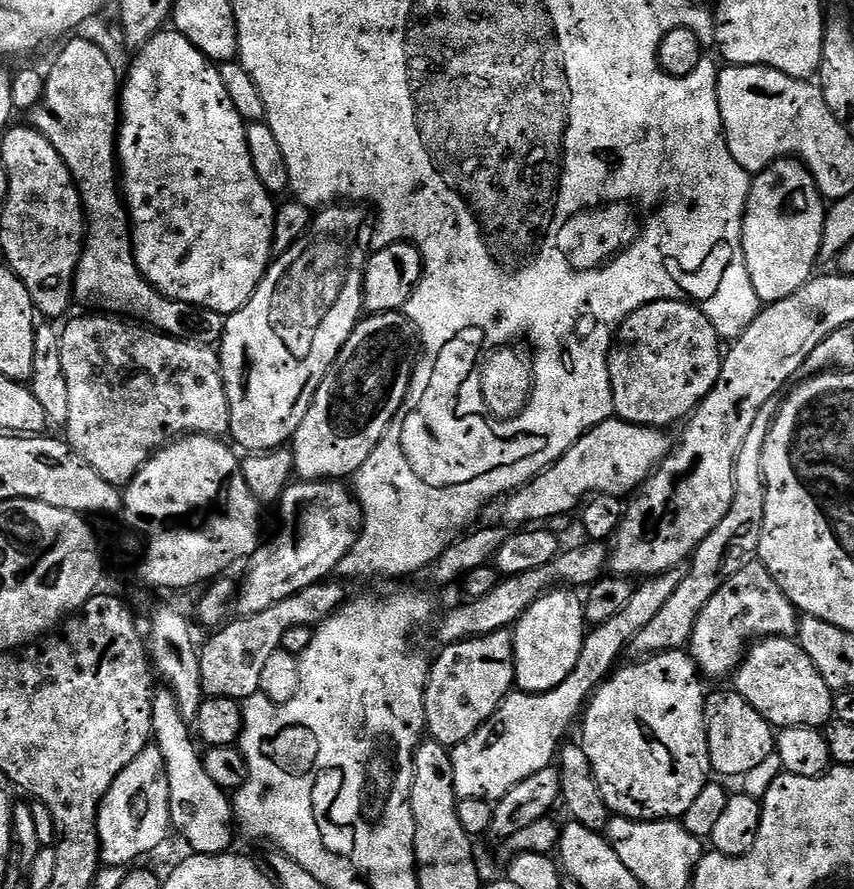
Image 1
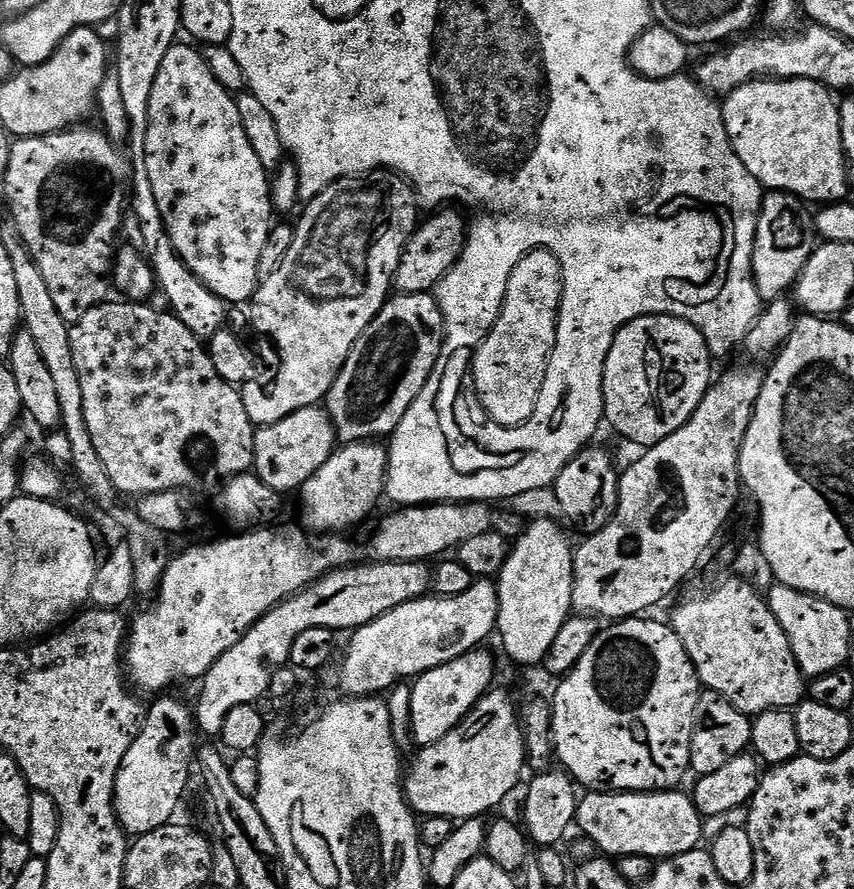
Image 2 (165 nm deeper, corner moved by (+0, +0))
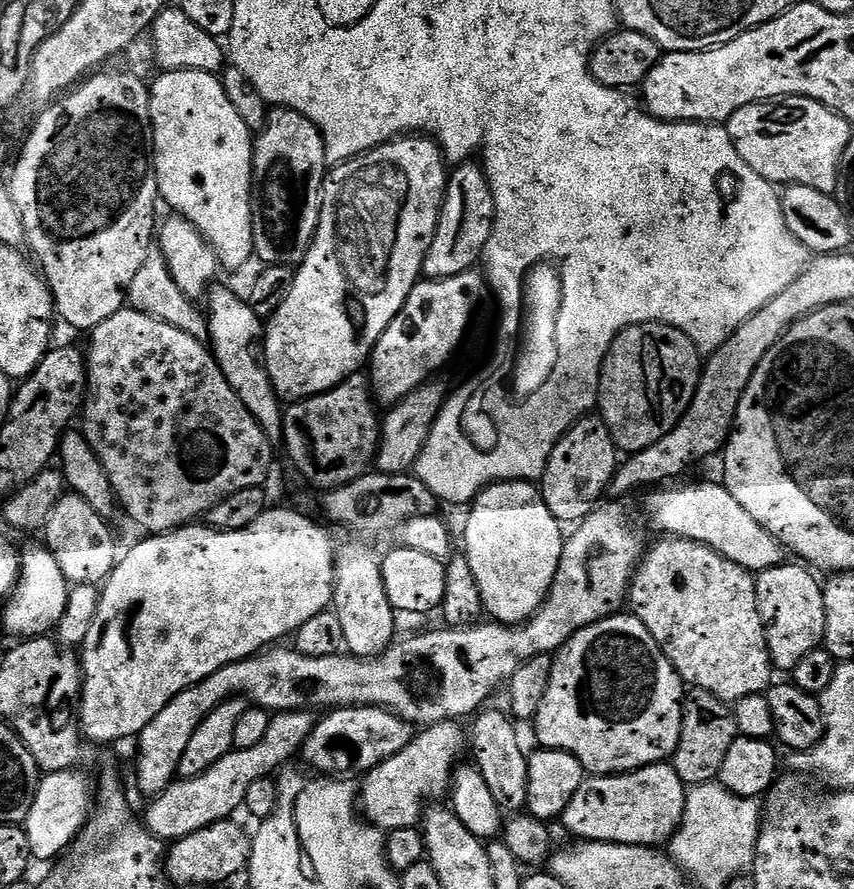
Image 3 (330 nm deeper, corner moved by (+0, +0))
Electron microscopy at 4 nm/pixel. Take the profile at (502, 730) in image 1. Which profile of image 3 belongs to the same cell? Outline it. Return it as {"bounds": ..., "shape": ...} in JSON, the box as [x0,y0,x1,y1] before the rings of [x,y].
{"bounds":[358,720,466,830],"shape":[[[454,720],[429,724],[417,731],[410,743],[394,754],[394,758],[371,768],[363,777],[364,788],[362,784],[358,792],[363,819],[381,830],[417,827],[425,815],[427,800],[449,791],[452,774],[461,763],[460,755],[464,748],[466,752],[466,732],[460,726]]]}

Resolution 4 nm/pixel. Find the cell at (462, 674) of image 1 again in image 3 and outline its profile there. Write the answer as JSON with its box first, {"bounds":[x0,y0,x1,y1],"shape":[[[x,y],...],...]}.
{"bounds":[302,708,413,778],"shape":[[[337,708],[317,719],[312,733],[304,743],[302,757],[316,771],[313,773],[327,774],[332,778],[348,778],[353,775],[351,772],[366,774],[371,768],[377,768],[382,762],[394,758],[394,754],[398,754],[410,743],[413,735],[413,725],[386,708]]]}

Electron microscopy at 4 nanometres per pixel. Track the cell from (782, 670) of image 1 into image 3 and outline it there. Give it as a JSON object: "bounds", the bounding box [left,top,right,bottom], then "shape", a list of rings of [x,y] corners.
{"bounds":[627,538,774,702],"shape":[[[660,538],[645,551],[639,568],[628,585],[627,607],[650,630],[654,642],[666,654],[685,685],[701,688],[725,702],[767,693],[774,669],[766,646],[764,623],[756,601],[753,573],[730,562],[722,554],[693,540]]]}

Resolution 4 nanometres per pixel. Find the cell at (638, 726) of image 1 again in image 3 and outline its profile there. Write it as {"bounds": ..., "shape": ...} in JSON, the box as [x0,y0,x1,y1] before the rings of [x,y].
{"bounds":[534,614,686,776],"shape":[[[631,614],[608,616],[605,620],[599,620],[582,630],[578,630],[578,634],[570,637],[559,652],[555,653],[552,661],[552,673],[550,674],[550,686],[542,698],[542,706],[538,706],[538,714],[534,721],[537,740],[535,743],[542,748],[553,748],[574,754],[574,758],[578,758],[578,762],[582,762],[585,773],[594,776],[619,776],[622,772],[633,772],[650,764],[663,764],[676,753],[676,747],[680,741],[685,695],[686,685],[684,681],[680,679],[674,666],[666,658],[664,651],[660,649],[658,642],[654,642],[650,630],[646,630],[646,626],[642,626],[639,618]]]}

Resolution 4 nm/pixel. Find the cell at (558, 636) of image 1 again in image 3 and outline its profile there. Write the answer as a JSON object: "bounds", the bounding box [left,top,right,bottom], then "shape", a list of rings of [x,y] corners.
{"bounds":[462,480,565,624],"shape":[[[526,480],[489,484],[477,492],[468,510],[462,554],[478,582],[484,612],[497,624],[523,624],[548,597],[562,558],[565,529],[550,514],[541,489]]]}

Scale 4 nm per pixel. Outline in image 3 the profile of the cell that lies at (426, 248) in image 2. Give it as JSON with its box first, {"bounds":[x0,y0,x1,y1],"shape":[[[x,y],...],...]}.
{"bounds":[423,162,495,280],"shape":[[[476,162],[453,167],[448,177],[448,187],[444,190],[438,226],[430,248],[426,250],[423,275],[430,280],[441,280],[473,271],[481,263],[495,221],[494,194],[483,167]]]}

